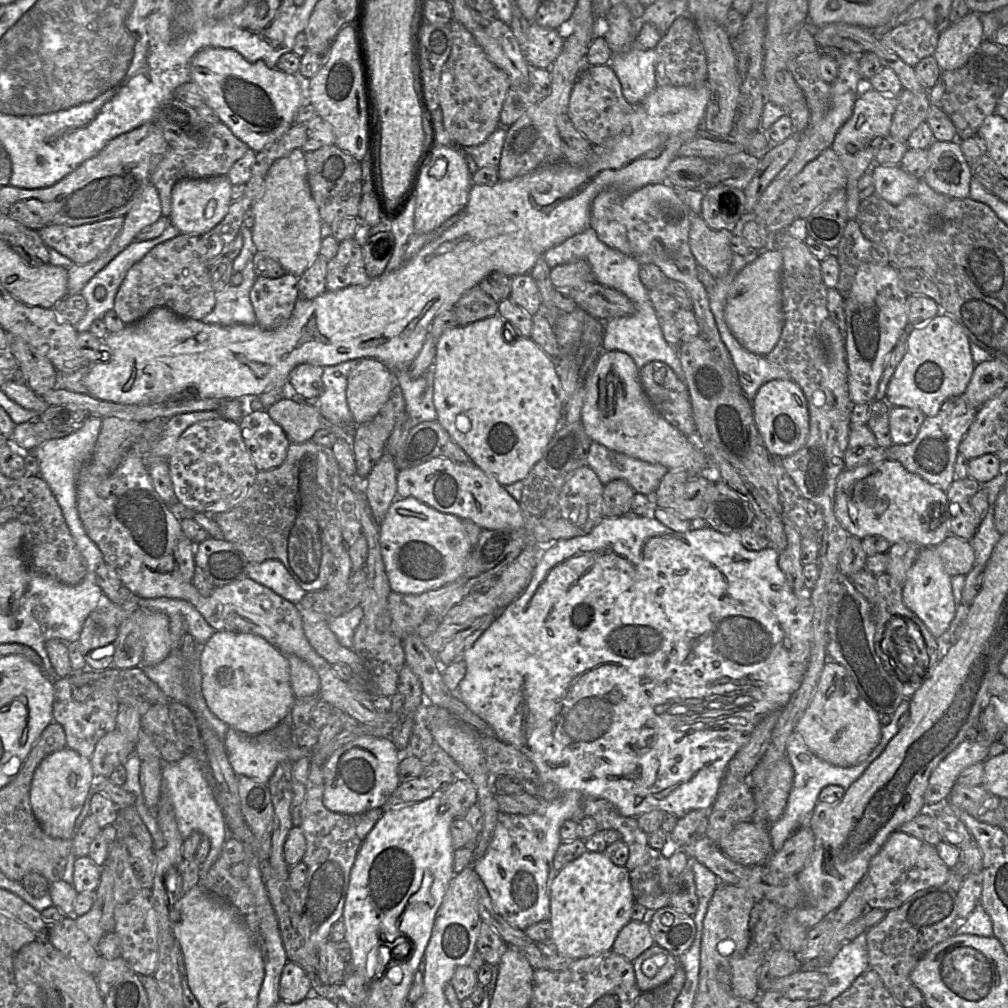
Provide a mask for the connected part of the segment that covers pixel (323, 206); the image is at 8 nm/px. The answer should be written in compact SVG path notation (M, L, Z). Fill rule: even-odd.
M336 145L305 153L307 181L318 206L322 222L331 225L344 217L358 217L362 198L361 163Z

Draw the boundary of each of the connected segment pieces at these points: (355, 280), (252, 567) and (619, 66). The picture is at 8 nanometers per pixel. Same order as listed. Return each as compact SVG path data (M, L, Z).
M358 235L339 242L336 256L327 264L327 291L369 284L371 278L366 272L362 256L364 243L365 235Z
M276 559L250 563L247 575L250 579L268 587L295 605L307 594L291 576L284 564Z
M629 49L612 55L609 65L614 70L621 84L623 97L629 104L639 104L656 88L655 59L654 49Z

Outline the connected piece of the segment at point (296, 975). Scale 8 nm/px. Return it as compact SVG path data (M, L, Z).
M293 961L285 964L279 983L279 997L287 1003L298 1003L312 994L312 987L305 970Z

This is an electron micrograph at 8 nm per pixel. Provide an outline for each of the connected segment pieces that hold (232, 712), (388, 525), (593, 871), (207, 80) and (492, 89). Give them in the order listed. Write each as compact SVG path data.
M215 631L200 654L202 694L211 712L246 735L269 731L288 719L296 697L290 682L288 658L261 636Z
M397 497L391 504L380 523L380 544L390 588L399 594L421 594L455 582L463 574L464 564L472 551L464 520L440 512L414 497Z
M587 850L577 859L567 863L557 873L550 889L551 940L557 947L558 955L578 960L611 950L618 933L631 920L634 903L627 868L615 865L605 853Z
M231 49L198 51L190 63L190 76L191 82L202 90L206 105L254 152L282 137L294 124L298 109L306 102L296 74L270 69L263 60L251 63Z
M458 21L450 22L452 50L440 78L439 104L443 126L456 147L478 146L500 125L500 113L510 82L488 58L473 35Z

